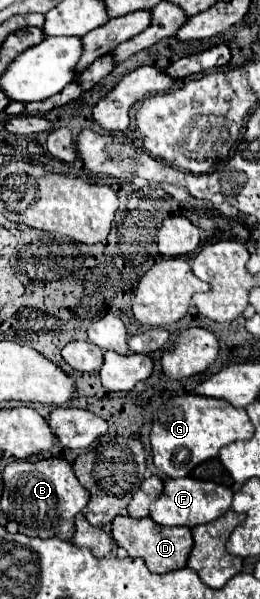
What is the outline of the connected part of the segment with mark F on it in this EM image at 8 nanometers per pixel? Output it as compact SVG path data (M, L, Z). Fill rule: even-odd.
M190 477L184 479L166 479L162 495L154 499L150 505L150 517L160 525L184 525L196 527L202 523L210 523L226 513L232 505L232 489L212 483L212 481L196 481Z

